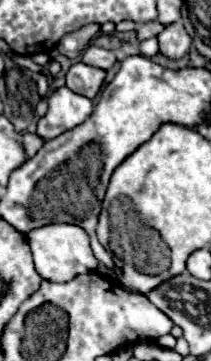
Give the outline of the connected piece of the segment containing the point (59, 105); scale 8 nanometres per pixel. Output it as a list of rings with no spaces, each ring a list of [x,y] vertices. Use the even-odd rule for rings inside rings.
[[[58,87],[48,97],[48,113],[38,121],[36,135],[42,139],[54,139],[64,131],[74,129],[84,123],[92,113],[92,101],[70,91],[68,87]]]

